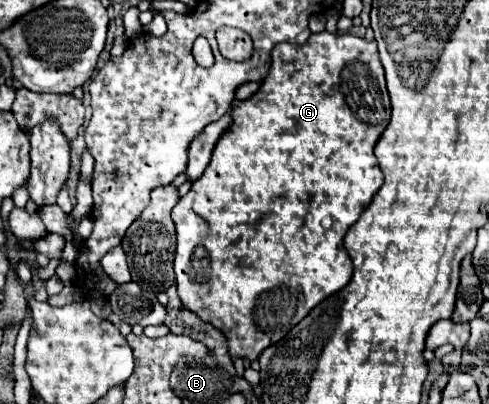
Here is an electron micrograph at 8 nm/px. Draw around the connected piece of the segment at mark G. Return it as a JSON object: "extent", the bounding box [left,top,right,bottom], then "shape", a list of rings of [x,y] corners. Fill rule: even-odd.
{"extent":[172,31,390,361],"shape":[[[328,31],[312,33],[304,45],[280,43],[272,49],[270,71],[266,79],[260,83],[260,89],[252,97],[244,101],[236,101],[230,115],[232,115],[232,125],[218,139],[212,151],[210,165],[206,167],[202,177],[196,179],[196,183],[192,183],[192,189],[186,193],[186,197],[180,197],[180,201],[172,209],[172,221],[176,227],[174,271],[176,271],[178,295],[184,301],[184,307],[188,307],[190,311],[196,311],[202,319],[210,321],[216,329],[220,329],[226,335],[232,357],[248,357],[252,361],[266,347],[280,341],[320,301],[340,291],[352,277],[352,259],[346,253],[342,239],[348,227],[360,217],[364,207],[368,207],[374,193],[384,183],[384,175],[374,157],[374,145],[390,121],[390,97],[386,91],[384,67],[378,57],[378,45],[376,41],[366,41],[350,33],[342,35],[342,33],[328,33]],[[326,217],[332,219],[330,227],[324,227],[322,223]]]}

